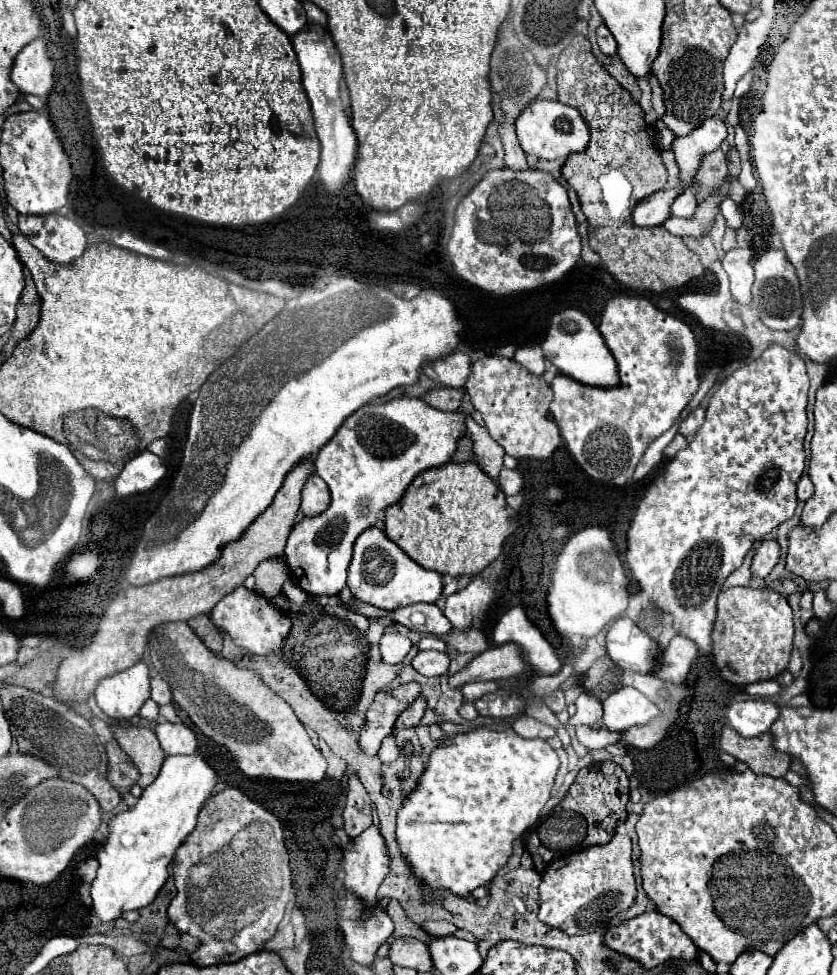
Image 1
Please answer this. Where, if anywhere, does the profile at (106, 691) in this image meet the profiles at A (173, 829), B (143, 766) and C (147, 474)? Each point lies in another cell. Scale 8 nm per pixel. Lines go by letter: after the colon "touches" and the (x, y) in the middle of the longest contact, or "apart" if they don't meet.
A: apart
B: touches (120, 724)
C: apart

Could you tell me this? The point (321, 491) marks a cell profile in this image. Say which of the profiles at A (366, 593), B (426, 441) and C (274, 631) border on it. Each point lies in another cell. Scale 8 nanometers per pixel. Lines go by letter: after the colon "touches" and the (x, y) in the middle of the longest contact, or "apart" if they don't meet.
A: apart
B: touches (329, 494)
C: apart

